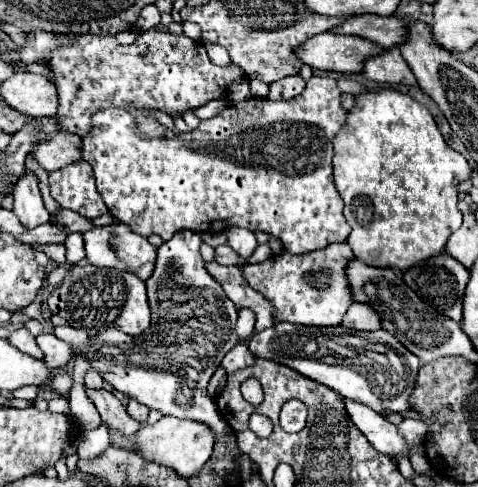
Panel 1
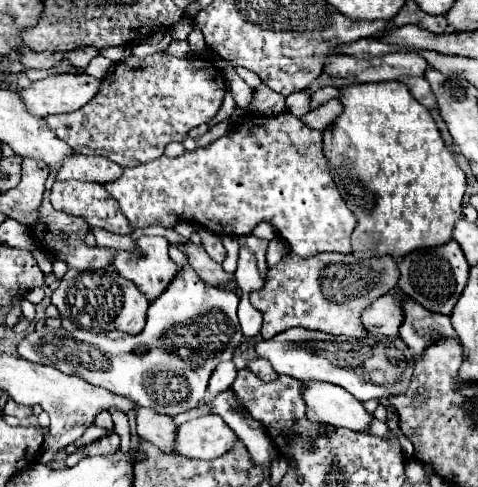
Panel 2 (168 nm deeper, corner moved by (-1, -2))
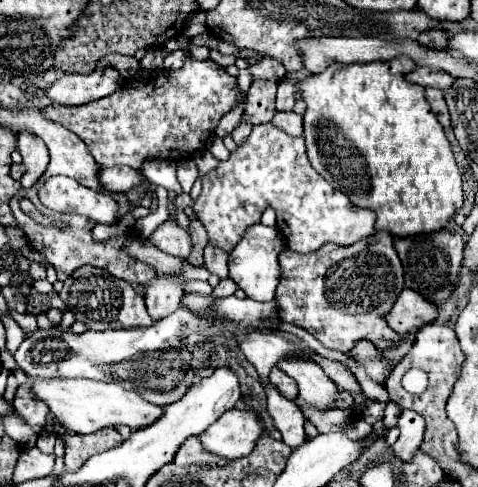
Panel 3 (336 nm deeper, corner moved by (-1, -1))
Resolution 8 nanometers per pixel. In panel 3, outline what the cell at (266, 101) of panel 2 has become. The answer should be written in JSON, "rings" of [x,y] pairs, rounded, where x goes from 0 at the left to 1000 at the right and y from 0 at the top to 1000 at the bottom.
{"rings":[[[540,162],[527,166],[519,199],[515,199],[515,224],[510,244],[527,257],[565,253],[577,236],[577,166],[573,162]]]}

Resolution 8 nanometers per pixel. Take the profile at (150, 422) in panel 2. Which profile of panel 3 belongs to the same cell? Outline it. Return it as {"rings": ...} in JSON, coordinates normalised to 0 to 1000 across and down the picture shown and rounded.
{"rings":[[[393,897],[385,906],[385,914],[377,914],[377,922],[368,926],[364,951],[377,959],[389,959],[389,955],[469,955],[473,943],[427,926],[414,897]]]}

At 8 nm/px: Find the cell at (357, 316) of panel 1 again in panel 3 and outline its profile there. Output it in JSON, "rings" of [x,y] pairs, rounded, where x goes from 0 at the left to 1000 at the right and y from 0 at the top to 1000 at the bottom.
{"rings":[[[845,593],[820,634],[808,647],[808,663],[837,688],[849,692],[854,684],[887,671],[891,663],[904,663],[912,655],[916,639],[908,626],[900,626],[883,606],[874,606],[862,593]]]}

